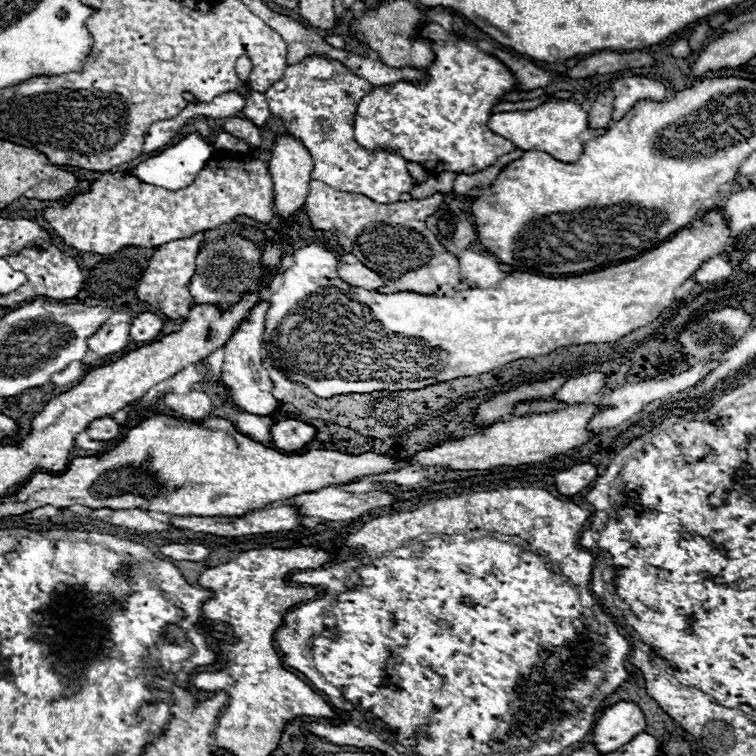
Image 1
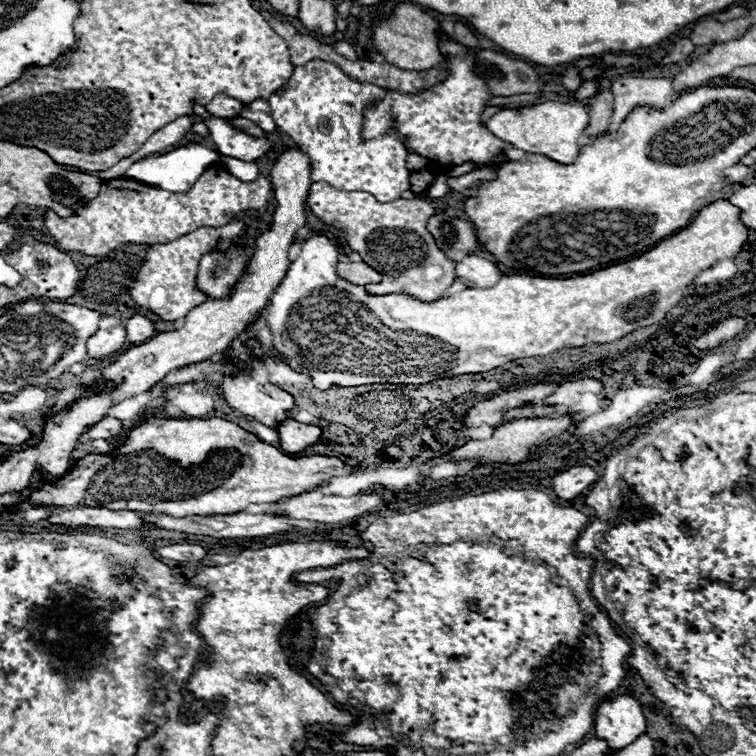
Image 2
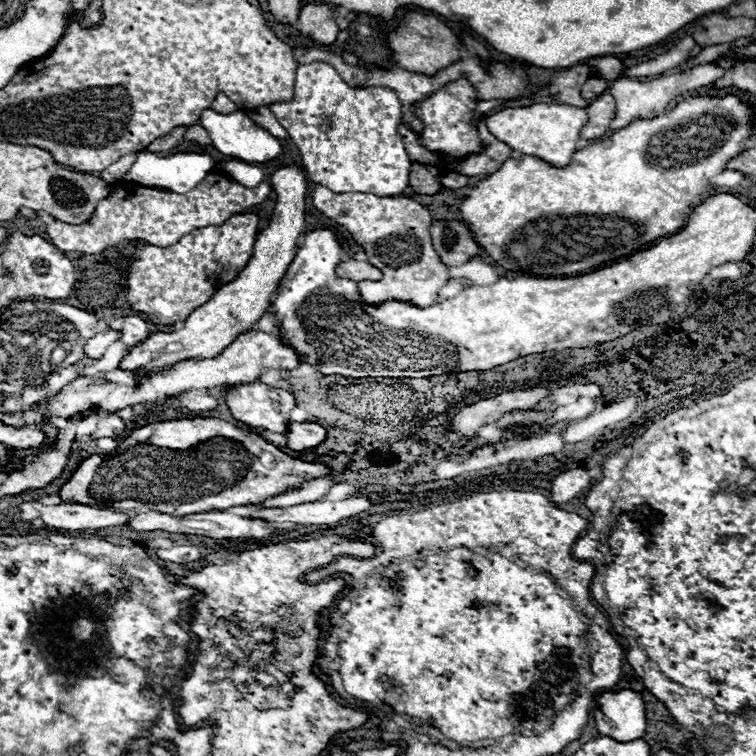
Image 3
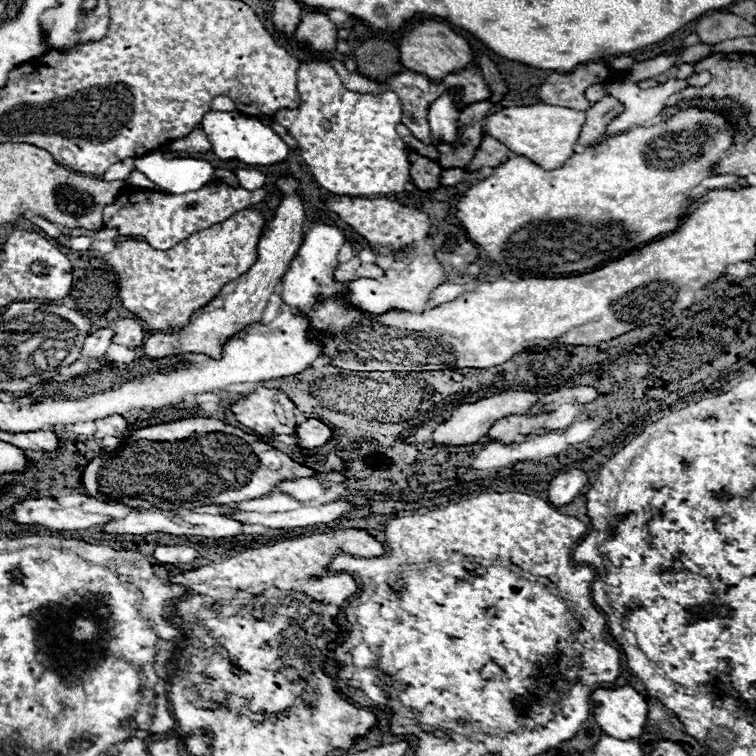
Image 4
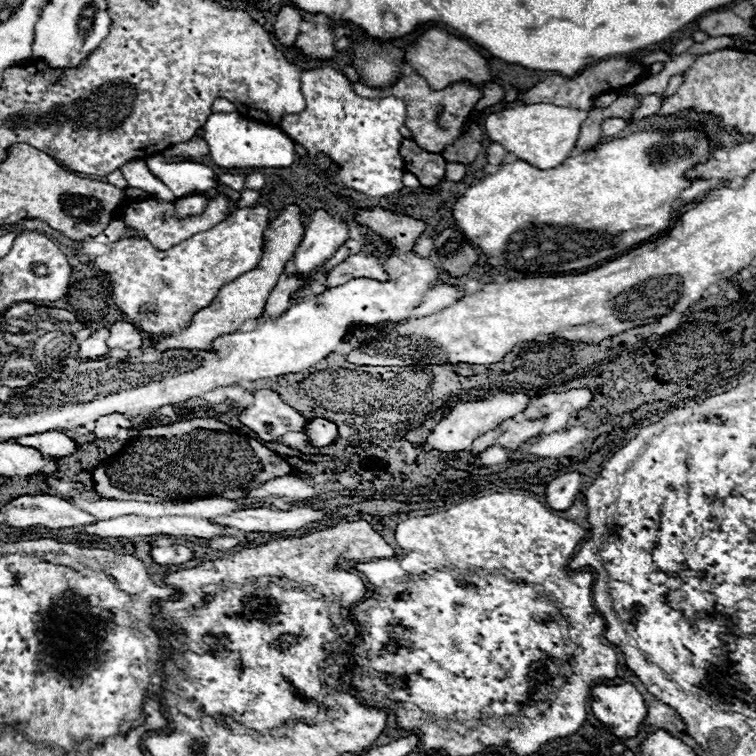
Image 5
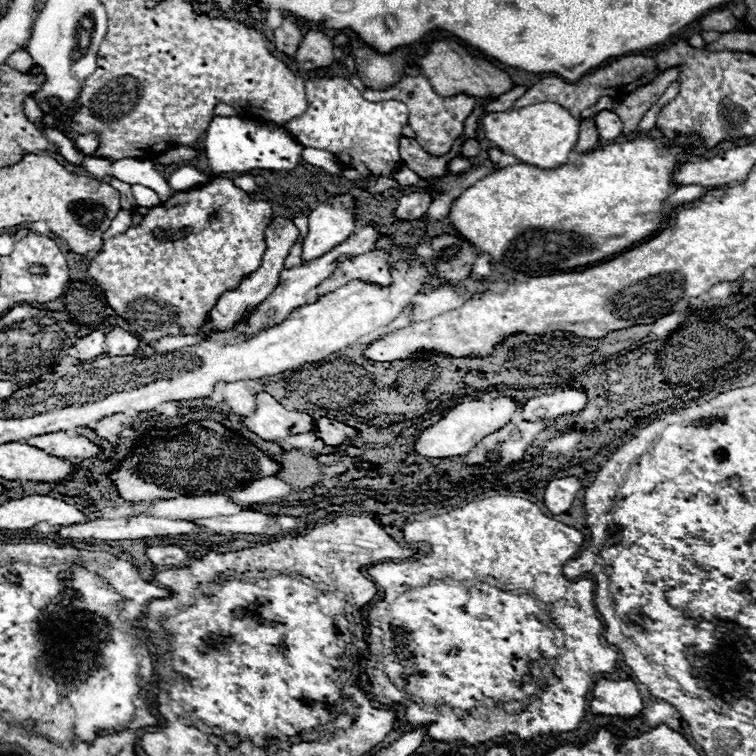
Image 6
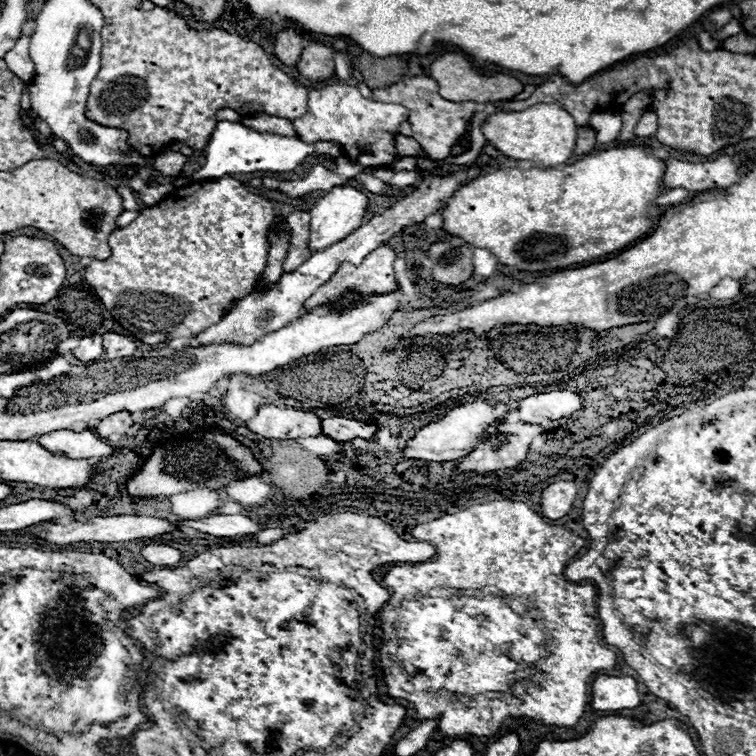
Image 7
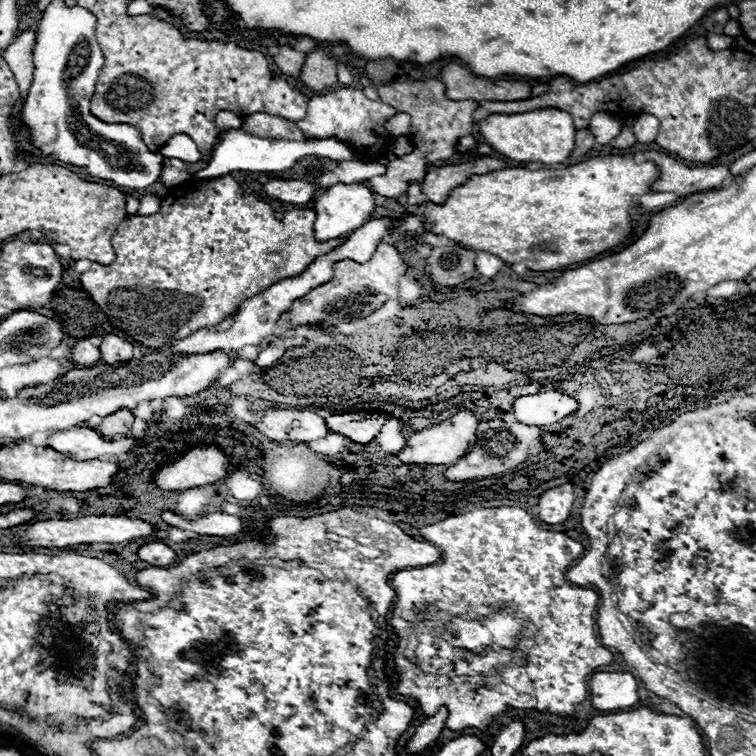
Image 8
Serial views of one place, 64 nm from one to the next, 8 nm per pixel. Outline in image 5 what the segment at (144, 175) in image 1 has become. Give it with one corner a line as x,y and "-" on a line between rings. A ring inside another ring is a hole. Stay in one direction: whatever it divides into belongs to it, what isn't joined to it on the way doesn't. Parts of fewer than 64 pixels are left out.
152,156
144,162
148,170
174,192
174,196
204,192
218,184
214,170
198,162
164,162
162,156

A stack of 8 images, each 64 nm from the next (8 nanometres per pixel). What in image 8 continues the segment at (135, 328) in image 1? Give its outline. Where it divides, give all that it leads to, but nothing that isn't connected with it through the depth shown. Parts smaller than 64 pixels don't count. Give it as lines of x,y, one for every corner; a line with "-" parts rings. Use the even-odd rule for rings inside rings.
106,334
100,346
100,354
104,362
128,362
128,358
132,358
132,350
134,346
130,342
114,334

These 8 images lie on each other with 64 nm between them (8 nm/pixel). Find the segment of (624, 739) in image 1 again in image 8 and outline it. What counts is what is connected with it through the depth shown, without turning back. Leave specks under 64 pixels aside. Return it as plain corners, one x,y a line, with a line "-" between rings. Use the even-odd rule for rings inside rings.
598,672
590,678
590,700
598,710
624,710
638,702
638,682
628,672

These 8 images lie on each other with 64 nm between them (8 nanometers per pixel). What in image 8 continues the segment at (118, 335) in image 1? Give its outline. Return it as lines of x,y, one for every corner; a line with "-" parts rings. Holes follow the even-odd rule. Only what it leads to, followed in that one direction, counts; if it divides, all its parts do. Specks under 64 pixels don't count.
90,336
90,338
82,338
76,342
76,346
72,348
72,362
76,366
92,366
100,360
100,342
102,336

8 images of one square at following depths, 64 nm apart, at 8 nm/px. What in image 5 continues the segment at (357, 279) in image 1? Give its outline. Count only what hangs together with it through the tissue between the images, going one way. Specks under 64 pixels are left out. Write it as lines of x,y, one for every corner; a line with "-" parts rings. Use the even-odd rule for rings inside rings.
354,254
348,260
340,262
338,266
334,266
328,272
328,288
336,288
342,286
344,282
352,280
352,278
374,278
374,280
388,280
388,274
384,272
384,268
380,266
378,258
366,258
362,254

